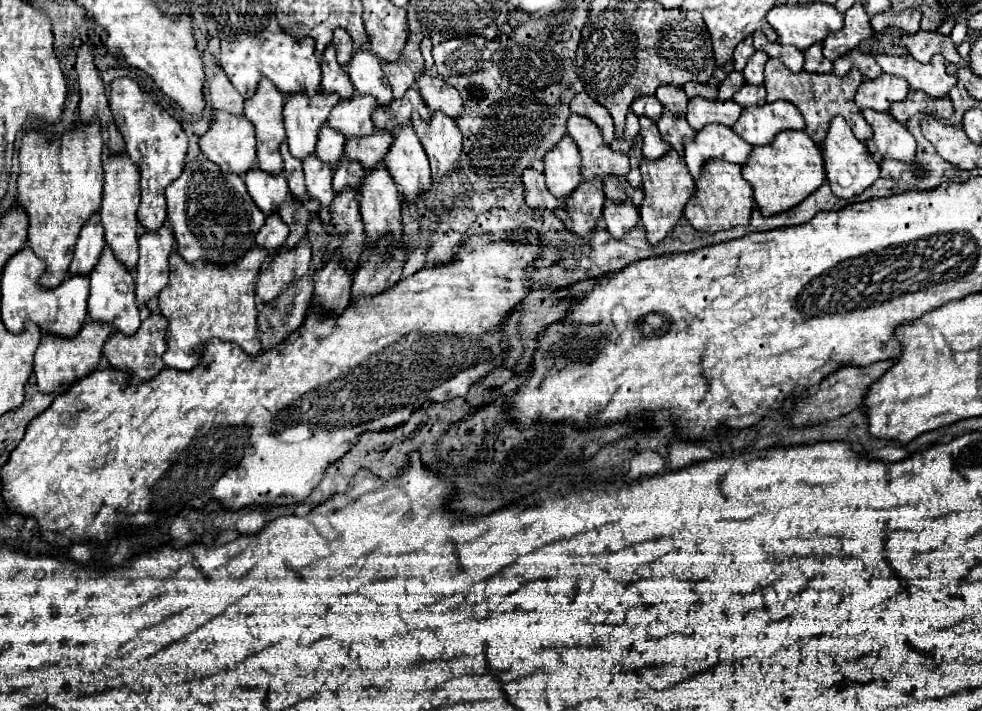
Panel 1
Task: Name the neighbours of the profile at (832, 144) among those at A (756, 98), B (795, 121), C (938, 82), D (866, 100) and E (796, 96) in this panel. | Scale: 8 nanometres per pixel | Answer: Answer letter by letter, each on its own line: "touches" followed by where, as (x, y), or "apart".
A: apart
B: apart
C: apart
D: apart
E: touches (847, 124)

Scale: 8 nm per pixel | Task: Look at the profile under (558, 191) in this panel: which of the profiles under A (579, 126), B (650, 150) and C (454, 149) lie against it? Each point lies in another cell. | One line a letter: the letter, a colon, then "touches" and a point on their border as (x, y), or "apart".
A: touches (578, 153)
B: apart
C: apart

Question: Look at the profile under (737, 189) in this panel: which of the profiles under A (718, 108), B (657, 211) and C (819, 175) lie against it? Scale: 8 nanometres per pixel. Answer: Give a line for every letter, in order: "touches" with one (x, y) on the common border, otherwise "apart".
A: apart
B: touches (691, 199)
C: touches (749, 184)

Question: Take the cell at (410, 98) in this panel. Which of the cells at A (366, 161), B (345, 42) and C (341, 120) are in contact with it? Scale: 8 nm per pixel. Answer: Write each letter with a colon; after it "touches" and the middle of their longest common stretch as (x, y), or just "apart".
A: touches (384, 131)
B: apart
C: touches (371, 118)

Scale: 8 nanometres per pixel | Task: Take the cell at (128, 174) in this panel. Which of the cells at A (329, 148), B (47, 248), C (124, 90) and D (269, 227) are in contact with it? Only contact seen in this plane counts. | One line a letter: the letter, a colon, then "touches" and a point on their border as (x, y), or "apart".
A: apart
B: touches (103, 182)
C: touches (139, 187)
D: apart

